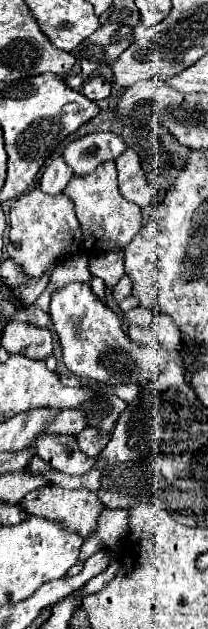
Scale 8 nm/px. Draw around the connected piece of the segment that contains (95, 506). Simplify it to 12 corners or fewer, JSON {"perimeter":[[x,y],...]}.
{"perimeter":[[46,485],[30,491],[26,515],[52,519],[88,539],[102,501],[88,489]]}

